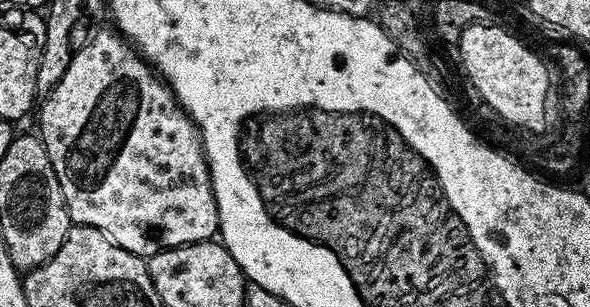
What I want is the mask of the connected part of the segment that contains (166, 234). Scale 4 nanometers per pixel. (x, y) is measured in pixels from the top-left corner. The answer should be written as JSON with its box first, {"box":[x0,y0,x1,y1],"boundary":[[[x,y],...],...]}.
{"box":[37,29,219,257],"boundary":[[[110,29],[111,31],[99,31],[83,48],[76,50],[72,54],[71,60],[69,61],[69,69],[65,69],[65,77],[61,77],[61,81],[57,81],[57,85],[50,91],[49,94],[42,100],[41,106],[38,108],[39,111],[39,128],[37,128],[38,134],[43,140],[45,149],[49,153],[49,161],[53,161],[53,173],[57,173],[57,181],[61,181],[61,193],[65,197],[65,205],[67,206],[68,213],[71,214],[72,224],[81,227],[92,227],[97,229],[103,235],[106,235],[109,239],[114,239],[115,244],[121,249],[125,249],[129,253],[138,255],[140,257],[150,257],[155,255],[158,251],[165,251],[169,247],[179,247],[180,245],[189,245],[190,243],[205,243],[216,238],[219,229],[219,214],[217,213],[217,201],[215,200],[215,194],[211,188],[211,174],[207,168],[207,156],[203,154],[203,143],[199,139],[199,129],[195,126],[195,122],[190,119],[186,111],[183,110],[181,104],[175,100],[175,95],[171,92],[171,88],[159,78],[158,74],[149,66],[146,59],[119,34],[118,30]]]}

